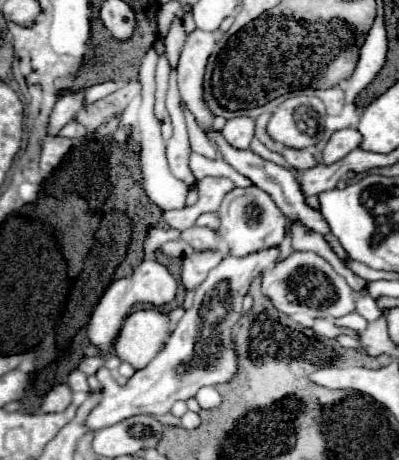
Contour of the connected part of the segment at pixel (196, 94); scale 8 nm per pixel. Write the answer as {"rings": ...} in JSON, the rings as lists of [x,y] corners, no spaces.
{"rings":[[[195,28],[193,32],[187,34],[177,64],[177,84],[181,100],[193,112],[197,122],[205,128],[209,128],[213,122],[213,116],[209,114],[203,102],[203,74],[213,46],[215,46],[215,34]]]}

